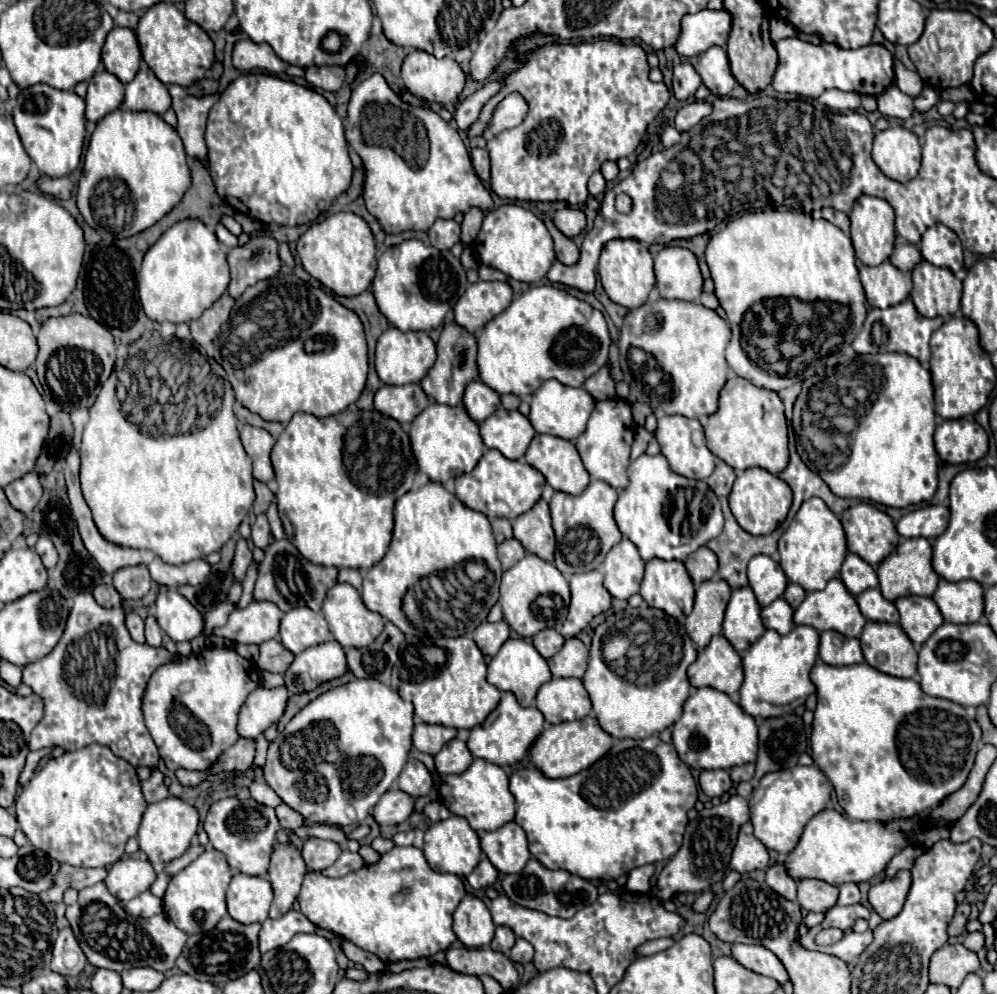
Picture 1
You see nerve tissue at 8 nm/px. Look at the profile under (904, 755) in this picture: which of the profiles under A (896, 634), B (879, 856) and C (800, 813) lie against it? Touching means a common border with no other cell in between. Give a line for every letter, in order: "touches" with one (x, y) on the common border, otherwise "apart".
A: touches (878, 669)
B: touches (877, 820)
C: touches (824, 774)

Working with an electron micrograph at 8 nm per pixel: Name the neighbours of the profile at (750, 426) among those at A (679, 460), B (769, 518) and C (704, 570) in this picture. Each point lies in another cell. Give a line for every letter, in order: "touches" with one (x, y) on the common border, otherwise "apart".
A: touches (709, 449)
B: touches (760, 467)
C: apart

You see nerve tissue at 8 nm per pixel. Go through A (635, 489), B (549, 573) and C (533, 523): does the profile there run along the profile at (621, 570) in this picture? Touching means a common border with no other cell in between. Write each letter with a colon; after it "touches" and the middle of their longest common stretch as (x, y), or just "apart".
A: touches (635, 547)
B: apart
C: apart

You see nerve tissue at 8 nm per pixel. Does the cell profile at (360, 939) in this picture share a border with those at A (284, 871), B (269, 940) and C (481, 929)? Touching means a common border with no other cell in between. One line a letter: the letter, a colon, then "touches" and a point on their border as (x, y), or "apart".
A: touches (300, 887)
B: touches (306, 917)
C: touches (453, 914)

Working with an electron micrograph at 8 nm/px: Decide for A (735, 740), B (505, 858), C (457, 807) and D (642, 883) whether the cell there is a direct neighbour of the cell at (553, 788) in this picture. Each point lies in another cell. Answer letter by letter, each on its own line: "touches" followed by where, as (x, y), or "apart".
A: touches (678, 756)
B: touches (525, 835)
C: touches (513, 797)
D: touches (640, 866)

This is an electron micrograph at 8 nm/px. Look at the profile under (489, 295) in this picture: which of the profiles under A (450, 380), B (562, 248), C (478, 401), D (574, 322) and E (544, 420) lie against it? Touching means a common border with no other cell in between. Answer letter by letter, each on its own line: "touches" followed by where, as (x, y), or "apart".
A: touches (462, 327)
B: apart
C: apart
D: touches (496, 315)
E: apart

